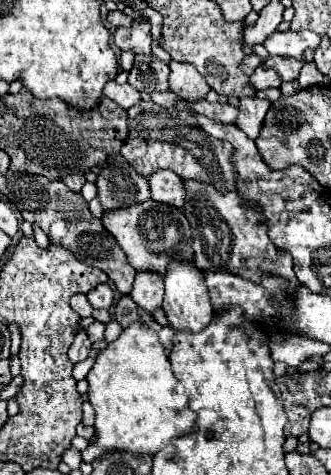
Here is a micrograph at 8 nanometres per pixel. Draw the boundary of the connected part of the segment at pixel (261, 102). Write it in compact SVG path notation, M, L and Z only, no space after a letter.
M243 97L241 105L239 105L239 117L235 121L235 125L245 131L249 135L249 139L257 139L257 135L261 133L261 123L265 119L265 113L269 109L269 101L267 99L259 99L259 97Z

